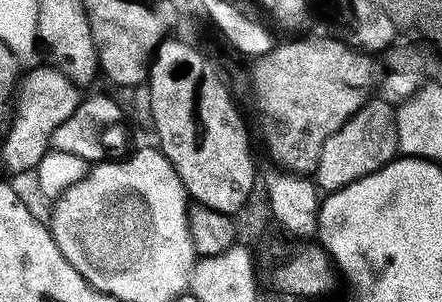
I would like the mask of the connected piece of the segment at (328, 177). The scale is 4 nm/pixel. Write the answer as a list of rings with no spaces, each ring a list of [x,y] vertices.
[[[380,96],[373,97],[322,144],[314,171],[315,185],[324,192],[341,190],[346,188],[346,184],[354,184],[354,180],[362,180],[362,176],[370,176],[370,172],[391,162],[396,153],[396,116],[393,103]]]

